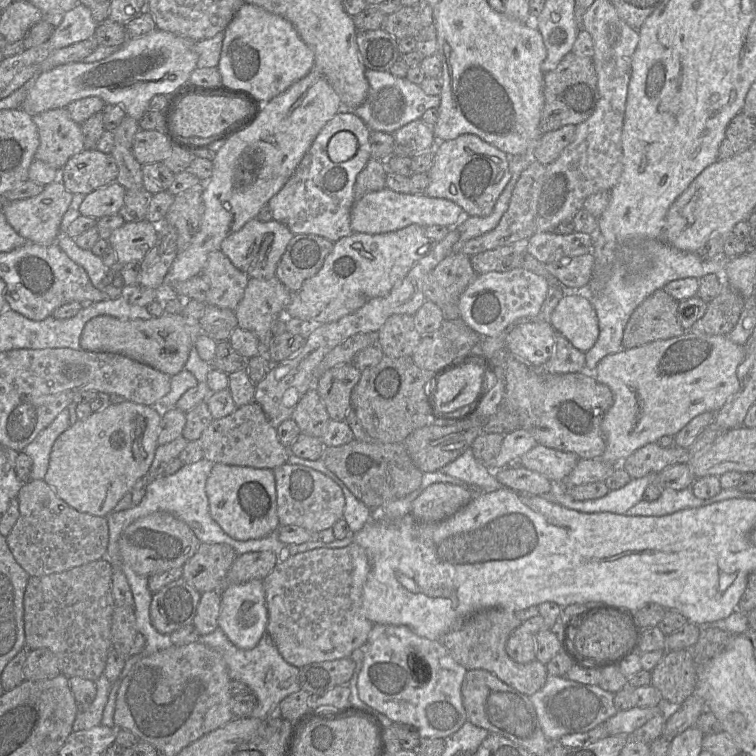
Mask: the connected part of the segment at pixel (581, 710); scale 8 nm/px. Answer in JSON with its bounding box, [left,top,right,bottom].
[530,675,615,742]

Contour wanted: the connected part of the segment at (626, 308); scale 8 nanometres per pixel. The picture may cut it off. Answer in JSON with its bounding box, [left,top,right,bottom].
[577,238,730,372]

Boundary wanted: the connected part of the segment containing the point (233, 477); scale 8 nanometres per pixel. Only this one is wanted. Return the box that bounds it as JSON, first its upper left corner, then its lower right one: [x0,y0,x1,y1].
[205,463,279,540]

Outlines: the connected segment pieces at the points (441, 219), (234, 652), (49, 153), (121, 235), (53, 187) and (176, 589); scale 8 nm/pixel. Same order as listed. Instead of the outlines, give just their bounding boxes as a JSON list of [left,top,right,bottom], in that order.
[[350,188,468,234],[199,628,301,720],[32,108,85,170],[108,221,159,263],[2,180,73,245],[150,578,201,634]]

